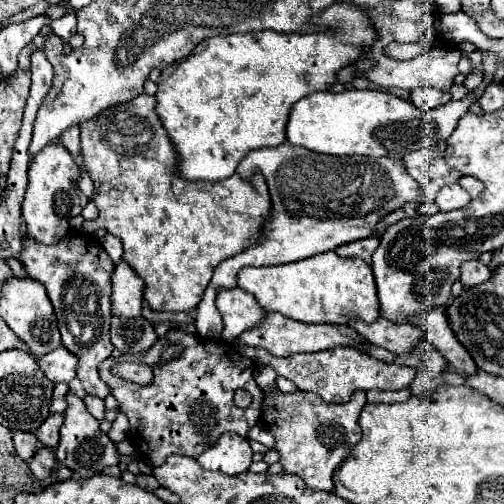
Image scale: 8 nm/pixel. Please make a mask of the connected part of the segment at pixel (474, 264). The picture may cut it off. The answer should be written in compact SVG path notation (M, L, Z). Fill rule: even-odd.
M468 260L464 262L464 266L460 266L460 272L462 272L462 284L464 288L472 288L472 286L478 286L480 282L488 280L490 278L490 268L486 264L482 264L480 260Z

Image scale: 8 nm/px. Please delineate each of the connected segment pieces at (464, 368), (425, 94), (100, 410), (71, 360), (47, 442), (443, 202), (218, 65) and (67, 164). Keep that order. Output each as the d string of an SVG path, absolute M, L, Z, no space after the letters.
M432 308L420 314L420 320L416 322L420 328L426 330L426 338L440 350L440 354L456 368L458 374L466 374L472 376L478 372L476 364L472 362L470 354L464 350L464 346L460 346L460 342L454 338L444 308Z
M416 88L410 92L410 102L422 112L434 110L434 108L438 108L450 100L452 98L448 92L440 92L440 90L432 90L432 88Z
M86 396L84 398L84 402L86 402L86 408L88 408L88 412L94 416L94 418L98 418L98 420L104 420L104 414L106 414L106 408L104 408L104 400L100 400L100 398L96 398L96 396Z
M64 346L52 350L50 354L44 354L38 360L42 372L46 374L48 380L52 382L70 382L72 378L76 378L76 366L78 366L78 358L74 354L70 354Z
M50 414L48 418L46 418L46 422L38 428L38 432L36 432L36 438L40 440L40 444L42 446L48 446L48 448L56 448L58 446L58 432L60 432L60 426L62 426L62 420L64 420L64 416L62 414Z
M452 184L452 186L444 186L444 188L436 194L434 200L436 200L440 212L450 212L450 210L458 210L458 208L468 206L470 196L468 196L468 192L464 192L458 184Z
M332 4L330 8L326 8L324 12L318 14L320 16L320 24L334 28L334 32L324 34L286 34L286 32L274 32L274 30L264 30L264 32L252 32L252 34L230 34L230 36L214 36L214 38L206 38L204 42L200 42L196 46L196 54L190 54L188 58L184 58L182 62L176 62L174 66L168 66L162 70L160 74L160 82L158 82L158 92L156 92L156 114L178 154L178 174L186 180L210 180L210 182L218 182L218 180L226 180L234 174L238 162L250 152L250 150L258 150L258 148L274 148L280 146L286 140L286 122L288 122L288 114L290 108L304 96L314 94L318 90L326 90L330 84L336 82L336 72L344 66L348 66L350 62L354 62L362 50L366 46L370 46L376 40L376 30L372 26L368 26L368 18L366 14L354 6L354 4Z
M48 144L40 150L28 168L28 188L22 202L22 218L26 222L26 232L40 244L56 244L70 230L70 218L78 216L88 204L88 198L76 186L80 170L68 150L60 144Z

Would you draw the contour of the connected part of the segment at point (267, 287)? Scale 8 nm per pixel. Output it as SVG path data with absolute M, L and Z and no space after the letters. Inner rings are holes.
M326 252L280 266L242 268L238 272L238 286L254 294L266 312L280 312L298 322L350 324L352 318L358 318L372 324L380 316L372 268L360 258L340 258L336 252ZM346 310L352 310L358 316L350 318Z

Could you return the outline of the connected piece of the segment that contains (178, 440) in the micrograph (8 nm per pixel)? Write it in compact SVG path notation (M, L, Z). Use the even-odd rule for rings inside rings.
M168 330L166 338L160 338L148 352L122 354L116 362L144 362L154 372L152 382L140 386L114 374L112 358L100 366L100 378L110 386L112 396L120 402L120 410L130 418L130 440L152 466L162 466L172 454L198 458L208 446L214 446L220 434L232 432L248 438L250 428L258 424L264 394L254 380L256 364L244 358L236 344L190 336L182 330ZM168 344L178 344L182 352L178 358L164 362L162 350ZM238 388L248 390L254 398L246 410L234 404L234 390ZM138 390L142 392L142 402L136 402Z

